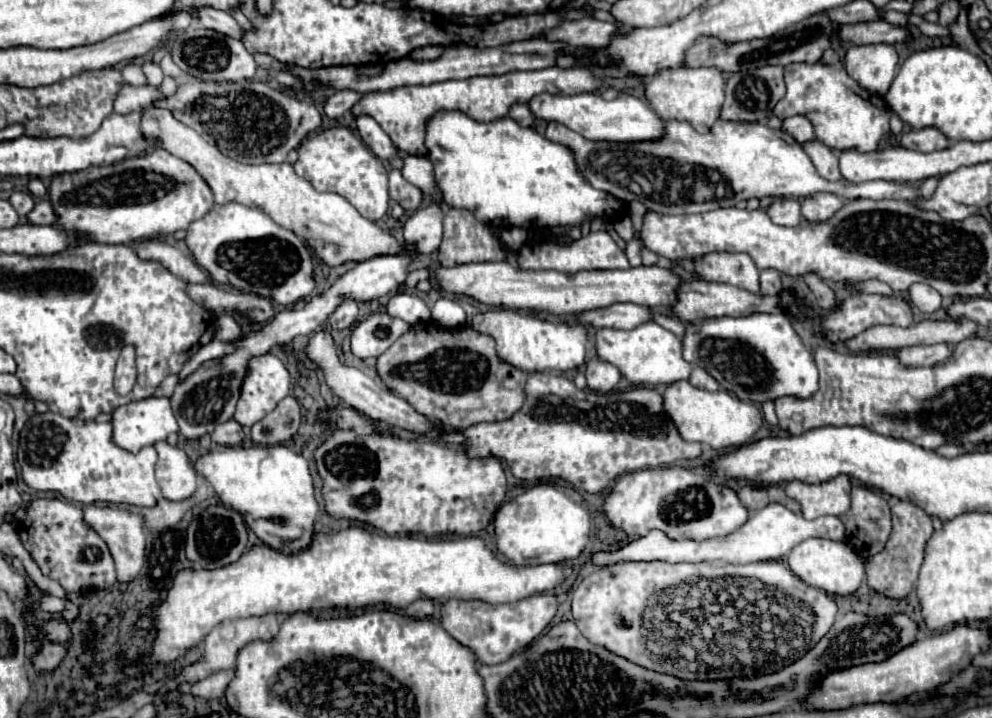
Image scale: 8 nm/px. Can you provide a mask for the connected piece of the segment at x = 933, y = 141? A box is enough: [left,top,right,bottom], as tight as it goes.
[901,128,949,152]

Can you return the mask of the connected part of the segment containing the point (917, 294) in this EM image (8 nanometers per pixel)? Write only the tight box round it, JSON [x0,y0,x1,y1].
[909,282,943,312]

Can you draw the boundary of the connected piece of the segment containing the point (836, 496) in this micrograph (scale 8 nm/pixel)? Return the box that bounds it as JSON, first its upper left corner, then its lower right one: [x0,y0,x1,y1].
[785,474,851,520]

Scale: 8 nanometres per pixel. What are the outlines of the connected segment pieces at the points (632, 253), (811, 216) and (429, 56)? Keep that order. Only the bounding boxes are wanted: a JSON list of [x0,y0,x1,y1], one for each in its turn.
[[625,240,643,266],[801,194,843,222],[413,46,444,60]]

